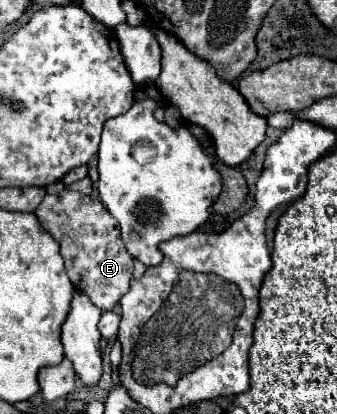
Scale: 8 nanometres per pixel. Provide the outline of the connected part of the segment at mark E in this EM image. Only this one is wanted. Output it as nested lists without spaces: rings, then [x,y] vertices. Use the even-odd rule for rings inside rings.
[[[68,189],[58,195],[46,195],[42,205],[36,209],[36,217],[40,225],[58,239],[60,255],[64,257],[66,271],[74,287],[84,291],[94,305],[110,311],[120,297],[128,293],[132,279],[132,257],[120,237],[118,221],[114,221],[98,199]]]

